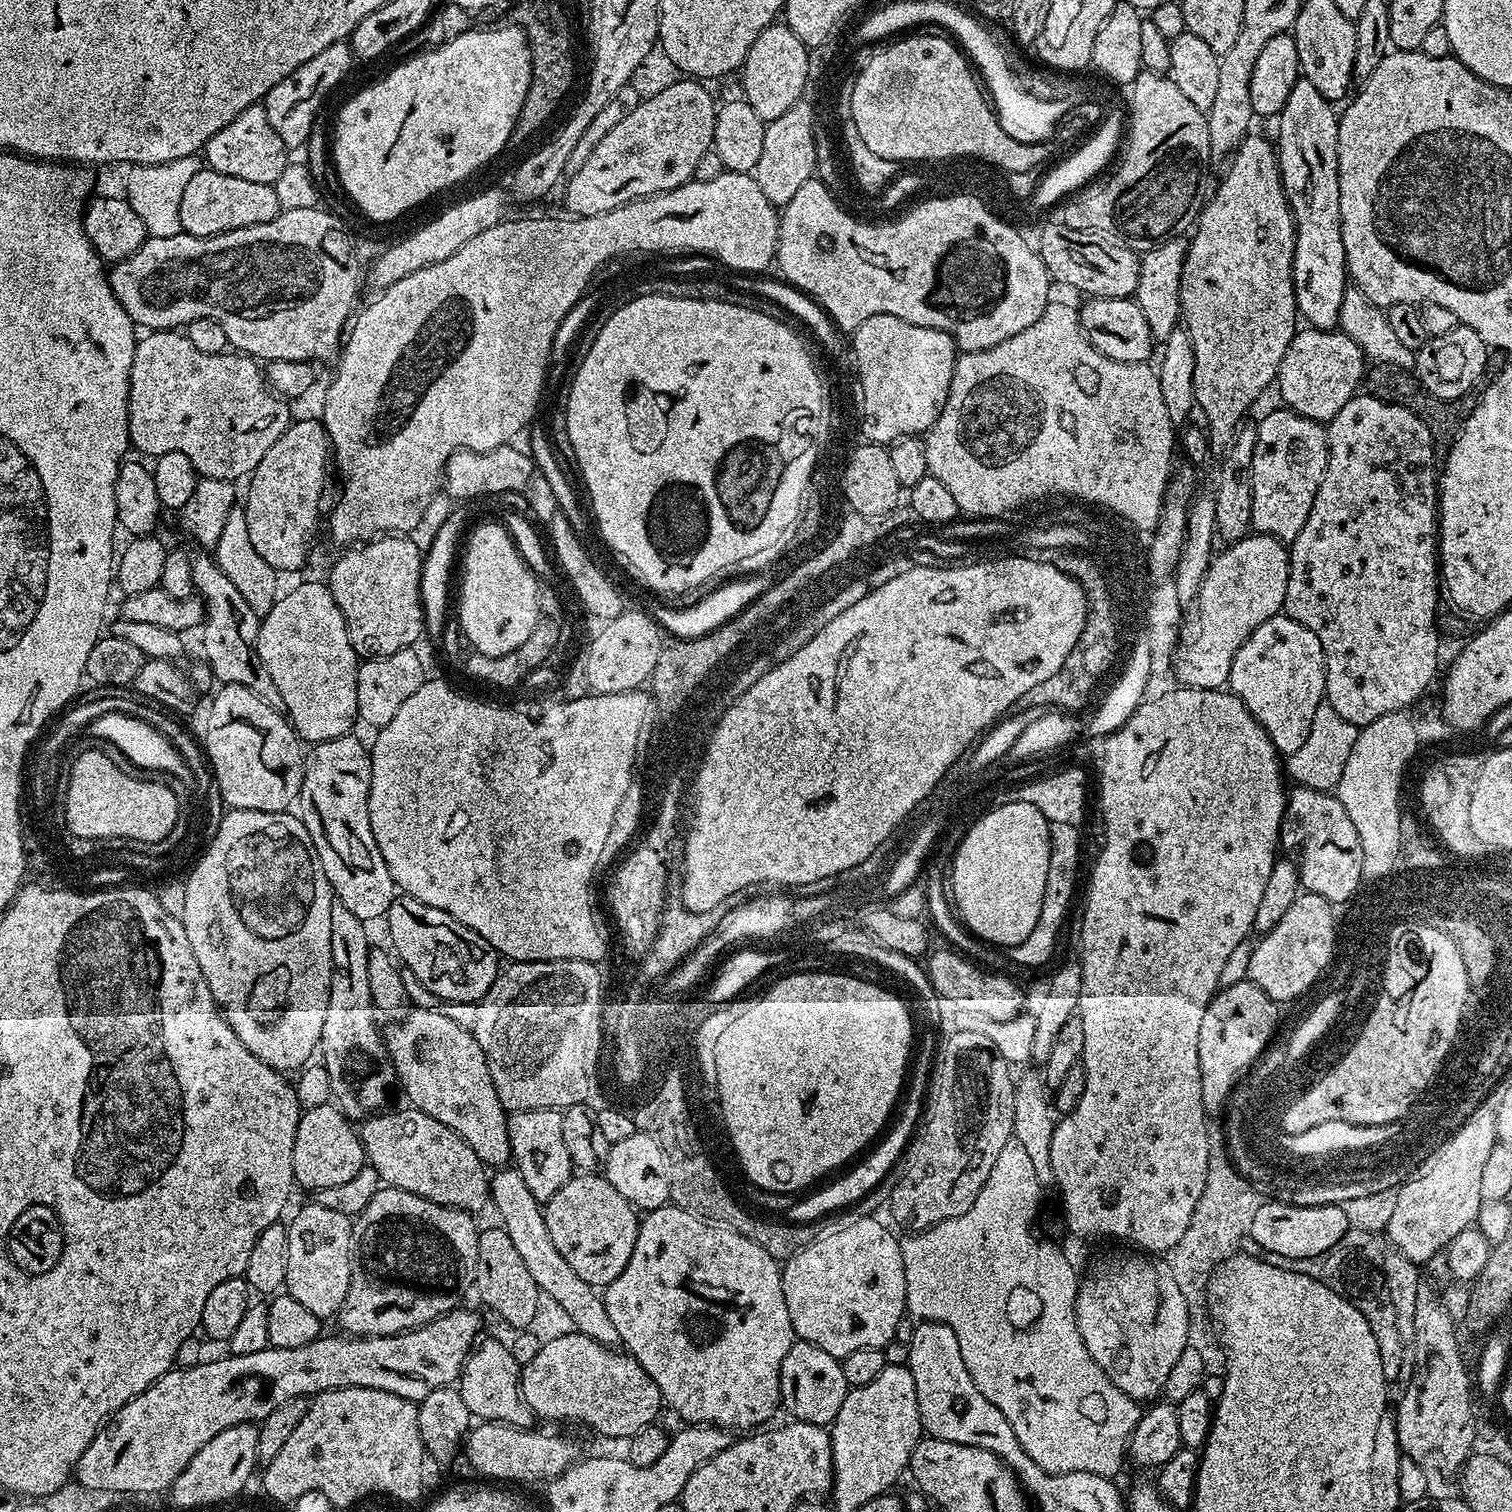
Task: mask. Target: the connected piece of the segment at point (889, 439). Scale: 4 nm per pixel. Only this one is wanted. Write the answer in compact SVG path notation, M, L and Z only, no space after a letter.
M878 314L874 318L862 322L862 326L856 329L850 340L850 348L854 353L854 368L860 371L860 392L864 395L864 421L860 424L861 430L864 431L863 439L874 444L891 446L897 440L903 440L905 436L920 438L928 433L934 426L934 422L938 422L938 414L942 414L942 408L946 406L946 398L950 394L950 382L954 378L958 349L952 336L926 326L914 326L910 322L902 322L902 318L894 318L890 314Z

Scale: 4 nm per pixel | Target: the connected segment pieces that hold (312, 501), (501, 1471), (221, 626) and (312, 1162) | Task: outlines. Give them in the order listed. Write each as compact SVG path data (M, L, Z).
M296 418L250 473L248 497L242 500L246 527L251 545L277 573L298 571L312 552L316 531L322 528L320 499L328 484L328 468L330 472L330 445L323 419Z
M480 1422L475 1425L469 1431L463 1445L462 1452L466 1457L468 1455L468 1460L473 1464L474 1467L477 1468L478 1471L481 1472L484 1476L493 1476L493 1481L496 1482L504 1482L500 1480L541 1480L541 1482L547 1482L555 1478L558 1474L562 1474L565 1472L567 1468L569 1468L572 1464L575 1464L578 1459L578 1453L576 1453L576 1448L571 1444L570 1441L567 1440L564 1436L551 1436L548 1432L536 1432L537 1430L533 1430L532 1428L516 1428L513 1424L493 1424L491 1422Z
M198 554L192 556L192 573L194 574L194 589L203 600L206 613L202 633L204 632L204 656L208 659L209 670L220 679L221 685L246 686L246 690L258 694L258 698L262 698L262 702L266 702L277 710L283 709L282 694L278 694L278 686L274 686L270 674L266 674L266 666L262 666L262 658L258 658L258 630L261 617L250 608L245 598L238 592L238 587L234 586L215 559L208 554L200 555L202 556L198 556Z
M329 1102L305 1111L298 1122L294 1138L292 1175L295 1183L309 1190L338 1186L350 1182L366 1166L364 1147L360 1145L359 1131L335 1103Z

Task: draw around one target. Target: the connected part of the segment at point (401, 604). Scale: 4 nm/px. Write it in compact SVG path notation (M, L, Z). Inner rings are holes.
M381 534L367 542L361 543L359 546L348 546L343 549L344 552L332 564L332 569L328 572L326 583L330 594L334 594L334 602L338 602L338 610L342 610L342 614L346 618L346 630L350 634L350 646L354 646L357 657L371 658L374 656L389 656L403 648L413 647L417 642L416 639L421 635L425 635L423 604L420 601L420 571L422 552L414 544L411 538L404 534Z

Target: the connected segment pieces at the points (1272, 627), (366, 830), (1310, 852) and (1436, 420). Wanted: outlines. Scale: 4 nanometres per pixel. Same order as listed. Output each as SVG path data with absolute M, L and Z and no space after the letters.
M1286 614L1272 616L1234 654L1227 687L1266 730L1277 753L1292 756L1306 742L1314 710L1325 703L1324 651L1314 630L1306 630Z
M349 734L342 738L327 740L321 744L311 745L304 761L304 777L298 797L298 815L306 826L314 846L318 850L318 858L322 862L322 870L328 879L335 899L346 910L352 911L365 922L373 922L387 917L393 900L398 895L398 889L382 854L378 850L378 842L374 842L374 834L370 830L370 770L372 757L366 744L355 740L355 735Z
M1296 786L1286 800L1286 820L1289 825L1292 823L1293 838L1300 840L1301 889L1326 898L1331 905L1348 896L1361 872L1362 841L1358 839L1358 830L1354 830L1354 822L1350 822L1350 814L1346 814L1342 802L1335 795Z
M1372 364L1366 372L1366 392L1369 396L1377 396L1391 404L1409 408L1420 421L1430 430L1430 438L1435 455L1440 458L1447 457L1448 451L1459 438L1460 431L1468 420L1468 415L1474 410L1476 400L1471 395L1459 396L1456 400L1443 400L1430 394L1420 384L1420 377L1407 368L1399 368L1393 364Z

